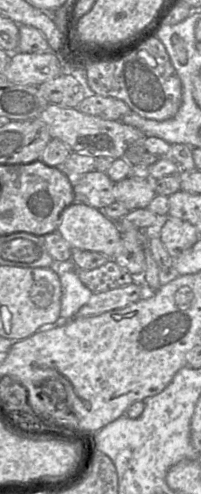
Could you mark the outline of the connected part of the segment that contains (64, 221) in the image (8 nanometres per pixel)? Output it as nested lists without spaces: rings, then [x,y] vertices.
[[[74,202],[62,212],[57,231],[72,250],[88,250],[113,259],[121,245],[119,225],[102,211]]]

